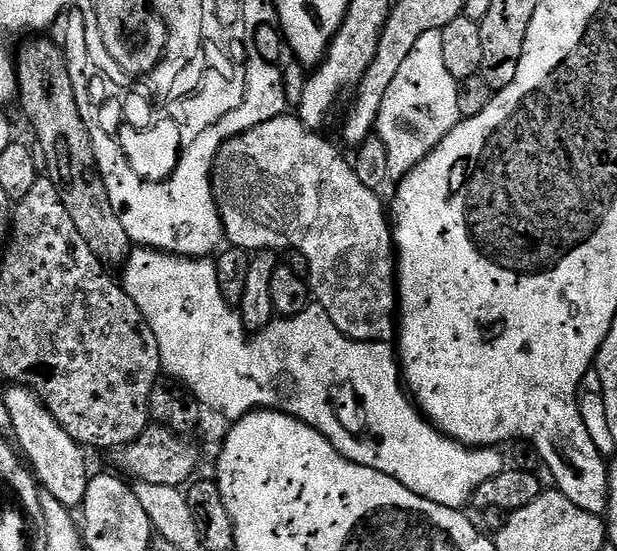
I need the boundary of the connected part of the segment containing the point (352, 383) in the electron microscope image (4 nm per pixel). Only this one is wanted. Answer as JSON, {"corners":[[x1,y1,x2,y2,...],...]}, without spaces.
{"corners":[[138,247,130,252,128,260,123,265,123,271,125,271,125,280,123,279,125,293,133,299,135,306,139,306,143,318,155,334,155,342,159,342,159,354,164,375,184,385,188,393,201,404,202,409,209,411,210,408,211,411,226,416,229,422,242,420,248,412,255,412,263,408,272,408,275,412,286,412,288,416,293,416,307,426,319,430,319,434,323,434,323,438,327,438,331,442,331,446,335,446,335,450,339,450,339,454,343,454,351,462,355,462,359,466,367,466,371,470,379,470,383,474,395,478,403,486,407,486,407,490,427,498,439,506,447,506,448,508,464,509,466,507,464,504,468,505,472,501,473,492,483,482,487,482,487,478,495,478,495,474,505,471,507,461,497,453,500,451,496,447,471,448,468,444,460,444,450,436,445,436,434,424,429,423,421,415,417,405,413,403,408,391,403,387,403,373,399,356,392,343,384,340,352,340,347,338,337,329,335,322,331,322,331,318,323,311,320,304,313,302,299,314,275,318,260,332,248,336,247,329,242,324,234,305,228,304,219,290,217,265,212,259,172,256,169,252,159,252,156,248]]}

